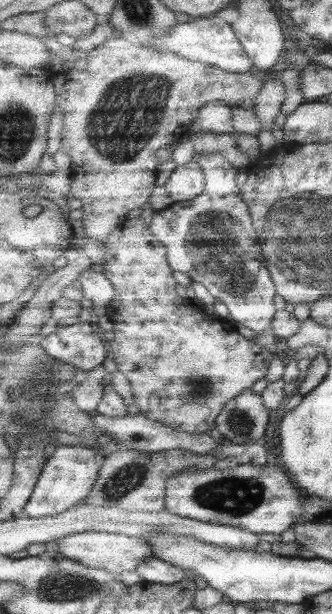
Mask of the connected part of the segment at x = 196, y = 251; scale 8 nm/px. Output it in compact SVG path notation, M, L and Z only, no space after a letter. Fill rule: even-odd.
M218 152L200 154L197 162L205 173L203 193L192 200L155 211L149 227L167 249L173 271L182 272L204 284L216 301L226 305L228 319L234 325L262 334L273 327L277 314L274 298L278 292L267 268L250 208L236 184L236 174L240 169Z

